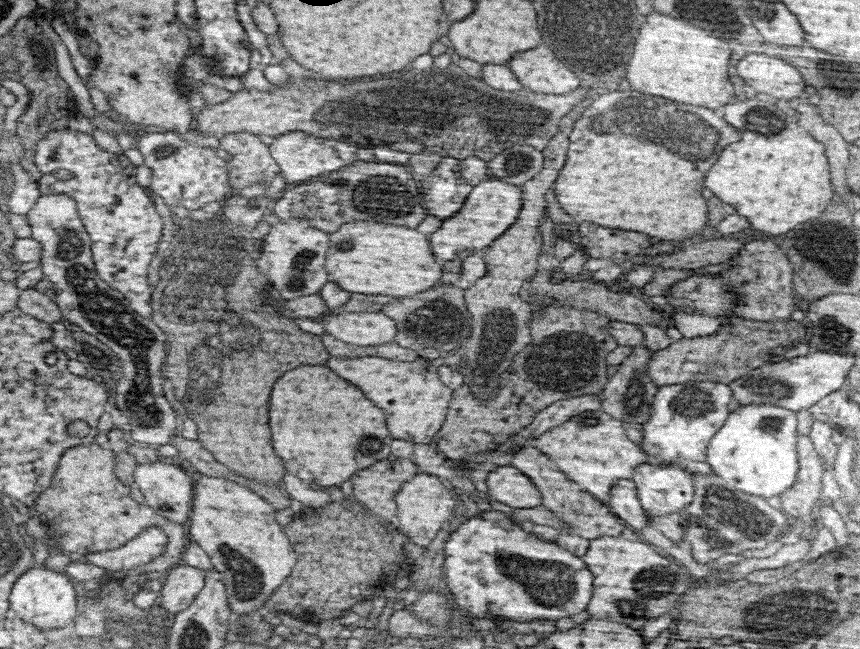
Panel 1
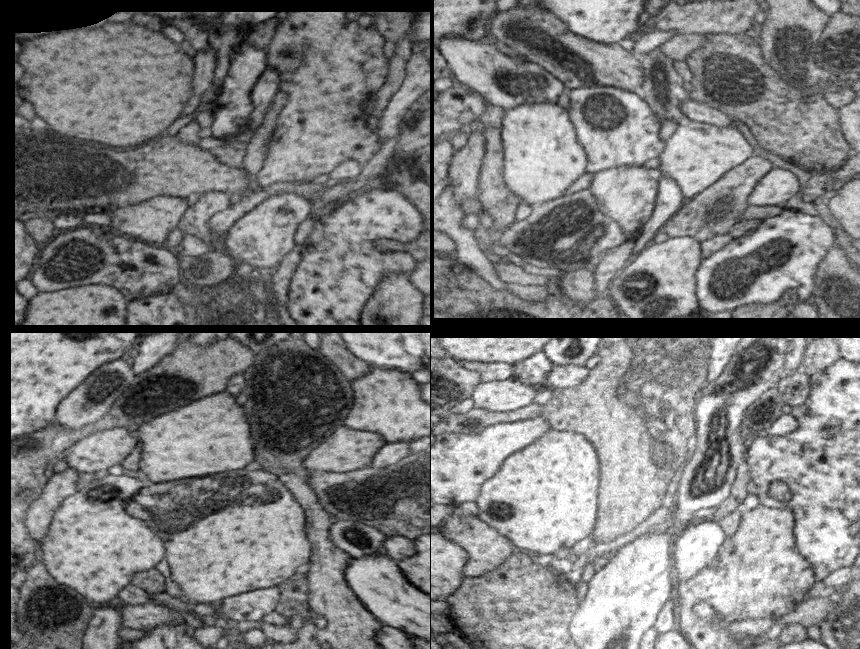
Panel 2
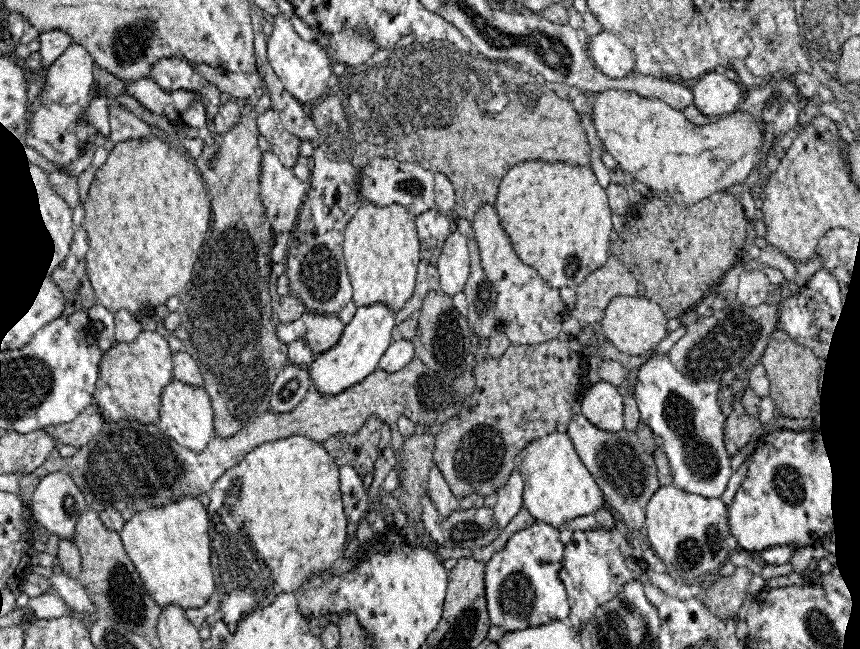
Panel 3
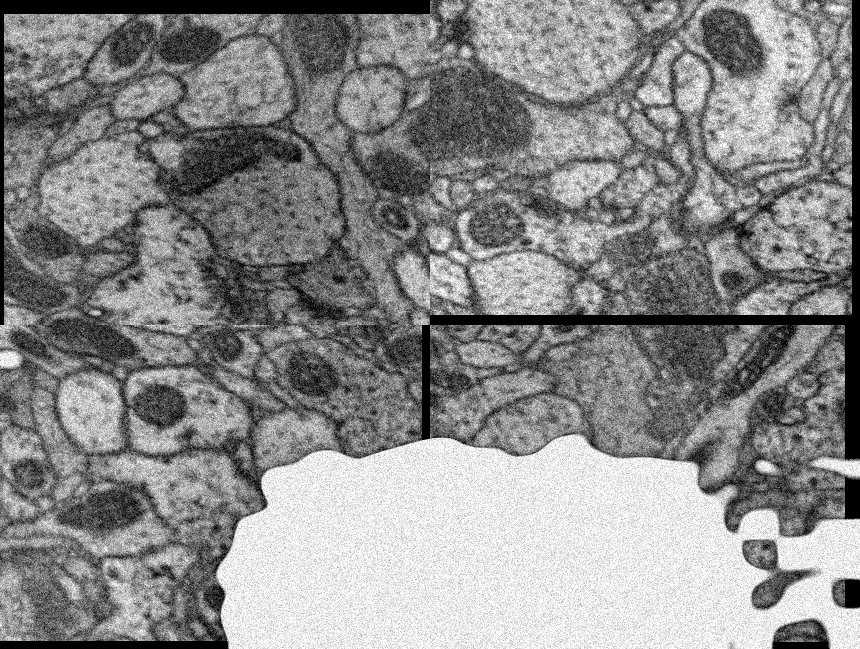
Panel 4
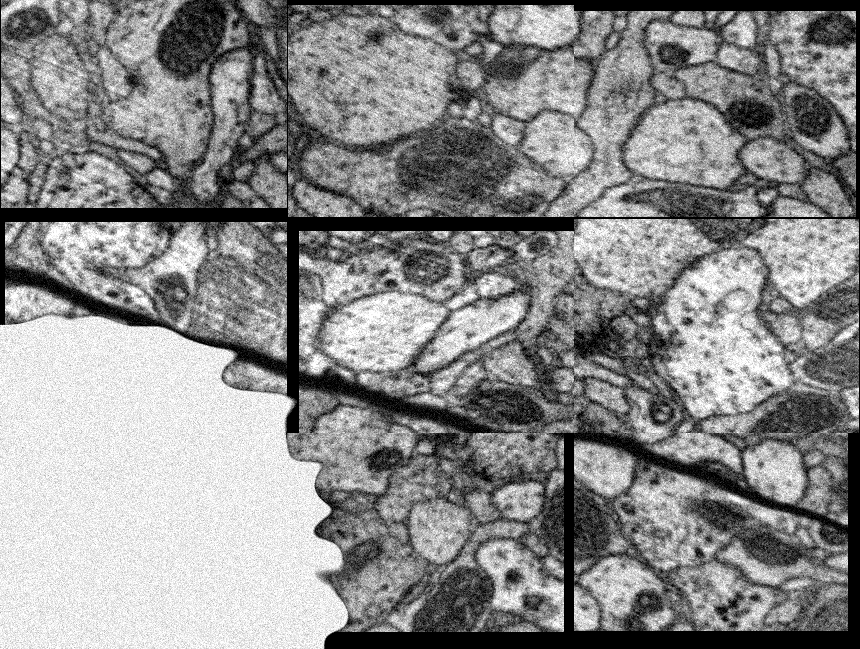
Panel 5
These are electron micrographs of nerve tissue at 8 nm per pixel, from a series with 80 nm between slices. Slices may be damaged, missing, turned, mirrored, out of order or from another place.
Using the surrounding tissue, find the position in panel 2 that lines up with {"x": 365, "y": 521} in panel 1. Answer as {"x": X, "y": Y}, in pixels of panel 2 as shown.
{"x": 497, "y": 586}

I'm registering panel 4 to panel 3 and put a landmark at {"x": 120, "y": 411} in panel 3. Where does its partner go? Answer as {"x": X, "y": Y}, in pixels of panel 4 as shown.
{"x": 372, "y": 29}

